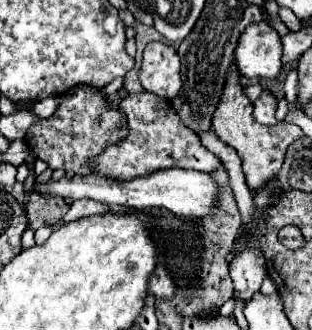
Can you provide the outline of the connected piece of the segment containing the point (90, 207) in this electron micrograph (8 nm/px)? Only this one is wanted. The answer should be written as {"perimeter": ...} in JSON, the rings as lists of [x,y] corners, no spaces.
{"perimeter":[[[82,198],[73,200],[73,204],[69,206],[69,212],[63,216],[65,222],[69,220],[77,220],[77,218],[83,218],[83,216],[89,216],[89,214],[105,214],[109,211],[109,207],[101,202],[95,202],[95,200]]]}

